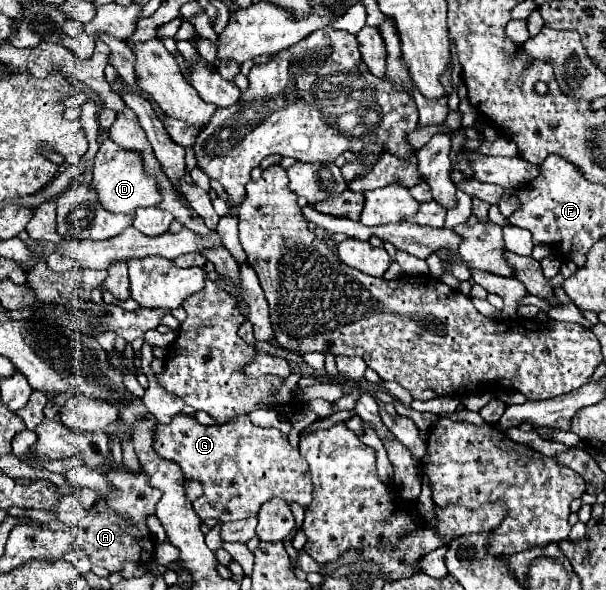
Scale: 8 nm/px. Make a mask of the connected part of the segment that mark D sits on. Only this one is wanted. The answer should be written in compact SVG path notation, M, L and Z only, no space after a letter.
M105 139L93 159L93 181L91 181L101 207L107 209L109 213L123 213L123 215L133 215L135 209L139 207L149 207L157 205L161 201L161 195L157 191L155 181L145 175L141 157L133 151L121 149L113 141Z

